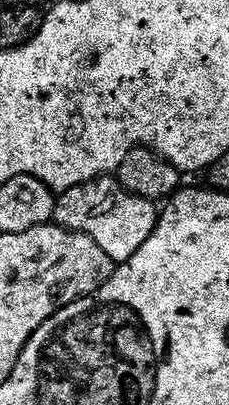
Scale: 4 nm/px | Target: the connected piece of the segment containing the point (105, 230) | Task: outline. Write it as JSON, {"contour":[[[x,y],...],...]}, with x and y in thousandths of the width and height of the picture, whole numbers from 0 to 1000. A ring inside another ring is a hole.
{"contour":[[[467,432],[262,477],[231,543],[301,573],[393,583],[467,625],[467,637],[485,637],[498,654],[520,654],[563,644],[607,607],[659,588],[690,531],[694,514],[672,496],[572,479],[524,444]]]}

